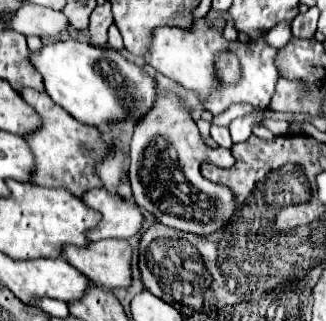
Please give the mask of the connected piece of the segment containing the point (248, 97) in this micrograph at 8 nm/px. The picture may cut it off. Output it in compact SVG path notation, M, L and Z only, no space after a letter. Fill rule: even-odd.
M201 18L197 24L193 24L187 30L169 28L169 26L155 28L153 40L151 40L149 50L143 58L149 66L153 66L163 76L179 82L187 90L193 90L197 94L201 106L211 114L223 112L233 102L249 102L253 106L267 108L267 104L273 96L273 90L275 90L275 82L279 78L277 68L273 64L275 48L267 46L263 38L251 40L249 44L241 44L239 40L225 40L219 32L223 31L226 22L224 18L217 18L217 20ZM225 51L235 52L239 56L241 78L235 84L223 84L217 76L217 70L215 70L217 54Z

